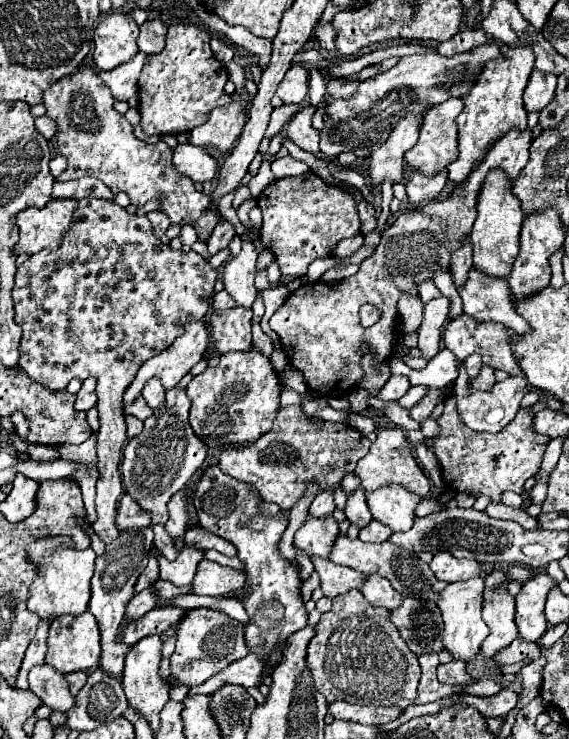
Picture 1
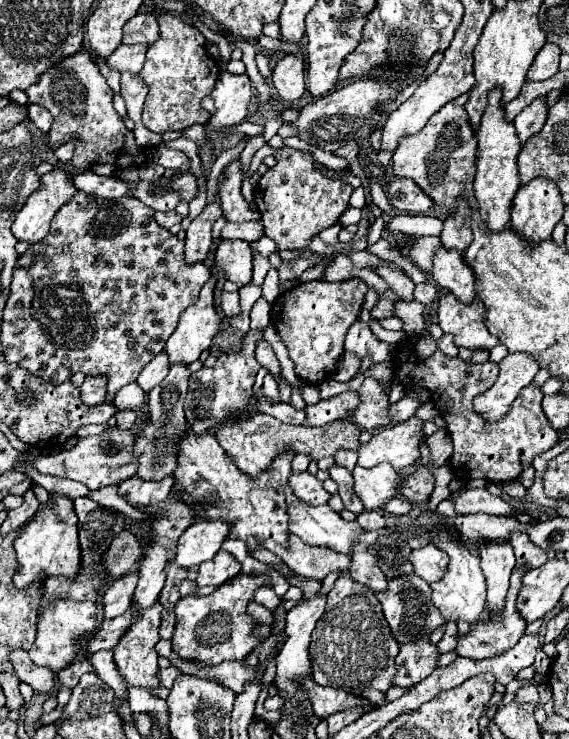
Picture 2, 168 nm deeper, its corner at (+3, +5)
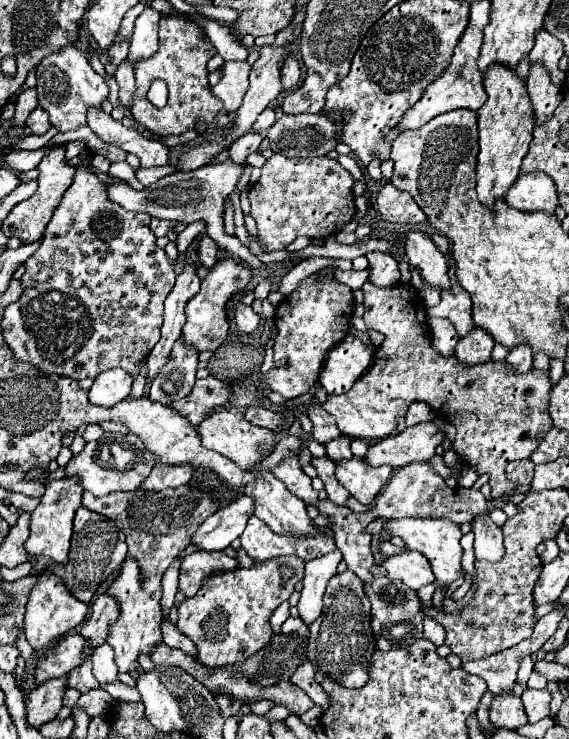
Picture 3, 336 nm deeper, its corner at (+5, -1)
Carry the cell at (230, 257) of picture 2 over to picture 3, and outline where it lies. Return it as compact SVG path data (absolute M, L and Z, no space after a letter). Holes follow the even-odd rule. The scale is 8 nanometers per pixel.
M201 236L195 246L195 254L197 254L197 264L211 268L219 258L219 246L209 236Z

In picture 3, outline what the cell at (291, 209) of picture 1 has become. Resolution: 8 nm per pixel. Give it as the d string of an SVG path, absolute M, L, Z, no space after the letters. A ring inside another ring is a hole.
M273 154L271 158L267 158L267 162L261 168L261 178L249 192L251 216L257 222L263 250L265 252L283 250L299 236L327 238L329 232L337 234L339 230L343 230L343 226L349 224L355 216L355 202L351 194L353 184L355 184L353 176L345 168L341 168L339 162L329 158L287 158L281 154Z

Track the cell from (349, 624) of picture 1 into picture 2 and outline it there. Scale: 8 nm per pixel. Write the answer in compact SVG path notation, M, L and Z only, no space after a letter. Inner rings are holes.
M339 576L333 590L327 596L325 614L313 632L309 656L313 664L313 680L321 686L343 688L351 694L363 694L365 688L387 692L395 678L395 656L399 654L399 642L391 636L391 628L383 616L383 608L377 596L363 584L353 582L349 576ZM333 626L351 626L351 648L339 644L339 636Z

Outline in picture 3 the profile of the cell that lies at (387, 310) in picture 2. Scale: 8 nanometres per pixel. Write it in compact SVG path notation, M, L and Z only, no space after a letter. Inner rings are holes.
M371 280L363 284L363 306L365 306L365 324L367 328L379 330L385 340L375 350L371 368L355 382L355 386L341 396L327 396L323 408L335 416L337 428L341 434L361 438L361 440L381 440L396 430L399 418L405 416L405 410L411 402L427 402L439 416L451 416L457 428L457 436L453 442L453 450L463 458L465 464L475 466L479 474L489 474L493 500L505 496L505 492L513 492L517 484L509 482L505 476L505 466L511 460L529 458L531 452L541 442L541 434L547 432L553 424L547 412L549 390L553 388L547 370L529 370L529 374L517 374L505 360L501 362L483 362L481 366L461 366L455 356L441 356L431 346L429 326L425 320L425 304L421 302L421 294L417 288L407 284L395 284L389 288L373 286Z

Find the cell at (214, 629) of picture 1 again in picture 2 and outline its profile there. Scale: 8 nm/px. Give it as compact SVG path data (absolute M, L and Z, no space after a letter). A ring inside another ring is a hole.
M239 574L209 596L181 598L175 606L177 624L171 638L173 652L181 660L207 666L215 666L223 660L243 660L257 646L257 640L251 636L257 622L247 614L247 604L253 598L253 592L263 584L269 584L267 576Z

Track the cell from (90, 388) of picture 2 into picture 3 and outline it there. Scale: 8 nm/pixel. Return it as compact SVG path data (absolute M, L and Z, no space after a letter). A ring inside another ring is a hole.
M121 368L101 372L89 390L89 400L97 406L111 408L129 396L131 384L133 384L131 374L125 374L125 370Z

